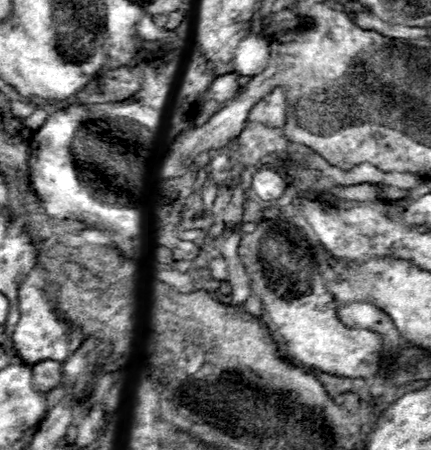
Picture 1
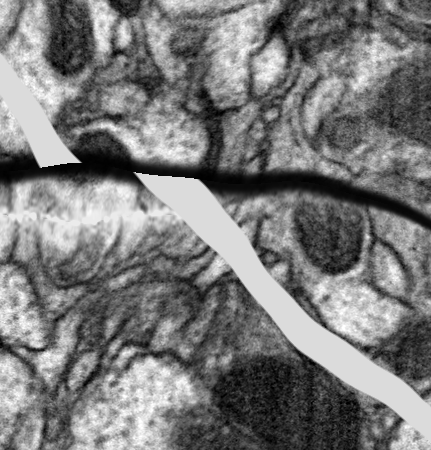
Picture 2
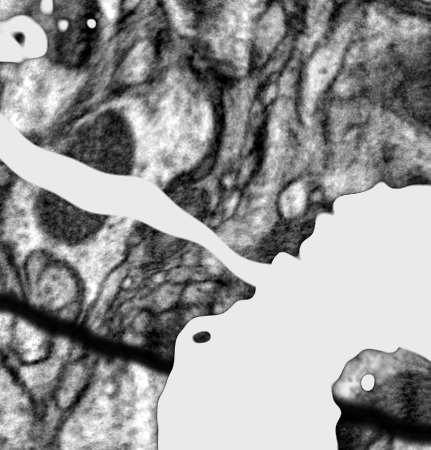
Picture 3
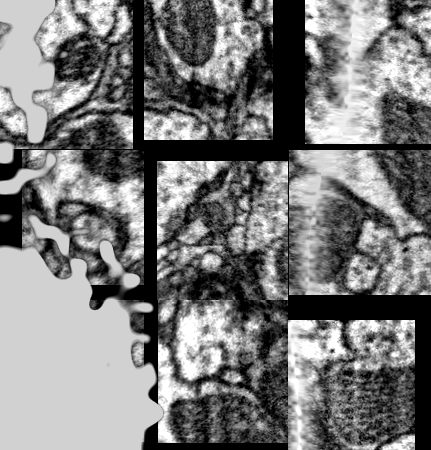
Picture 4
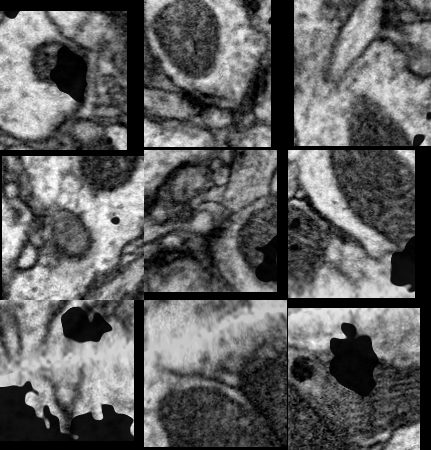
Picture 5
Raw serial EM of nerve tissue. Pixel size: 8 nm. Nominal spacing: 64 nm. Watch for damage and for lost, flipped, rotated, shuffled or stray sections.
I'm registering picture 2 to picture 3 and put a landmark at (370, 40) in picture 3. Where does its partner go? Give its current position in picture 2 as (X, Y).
(375, 66)

